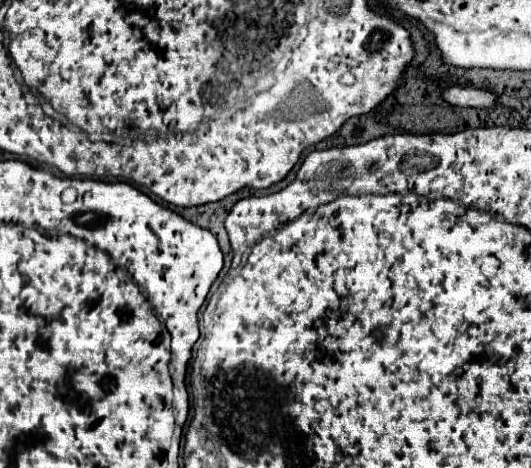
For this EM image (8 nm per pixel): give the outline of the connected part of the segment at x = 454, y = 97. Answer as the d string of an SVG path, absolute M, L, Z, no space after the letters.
M451 86L441 92L441 98L453 106L471 106L471 108L491 108L495 104L495 94L479 88Z

